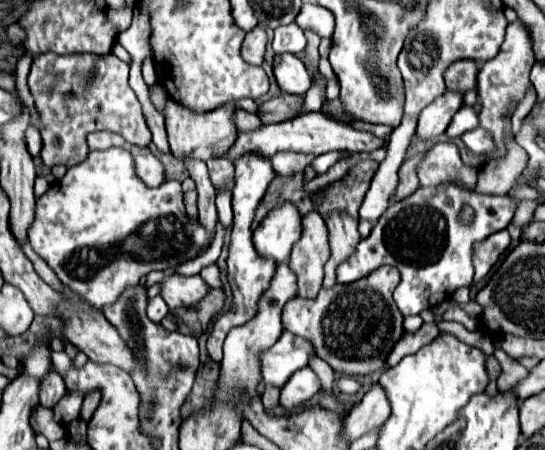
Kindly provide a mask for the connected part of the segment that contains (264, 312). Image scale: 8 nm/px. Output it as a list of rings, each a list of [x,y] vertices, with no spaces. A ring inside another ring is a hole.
[[[279,262],[275,276],[271,280],[271,286],[263,292],[263,296],[259,300],[259,310],[257,310],[255,318],[251,322],[247,322],[245,326],[231,330],[225,340],[225,354],[221,360],[221,376],[219,376],[219,378],[223,378],[223,382],[227,378],[235,378],[235,382],[243,382],[243,386],[251,386],[251,390],[257,388],[255,378],[259,378],[259,374],[255,374],[255,366],[259,366],[259,350],[265,350],[267,346],[273,346],[273,342],[279,340],[279,334],[283,332],[283,324],[281,324],[283,306],[295,296],[297,296],[295,272],[289,268],[289,264]]]

